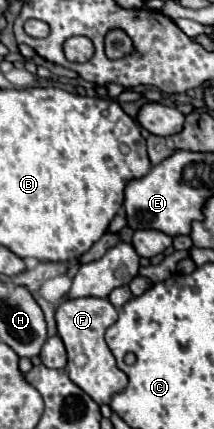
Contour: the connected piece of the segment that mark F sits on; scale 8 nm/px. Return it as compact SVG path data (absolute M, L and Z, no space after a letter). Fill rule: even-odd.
M81 297L81 299L65 299L55 313L59 337L65 343L69 363L67 371L75 385L79 385L95 403L109 405L113 395L121 393L127 387L127 375L117 369L113 353L105 343L105 331L117 321L117 309L109 303L109 299L97 297Z

